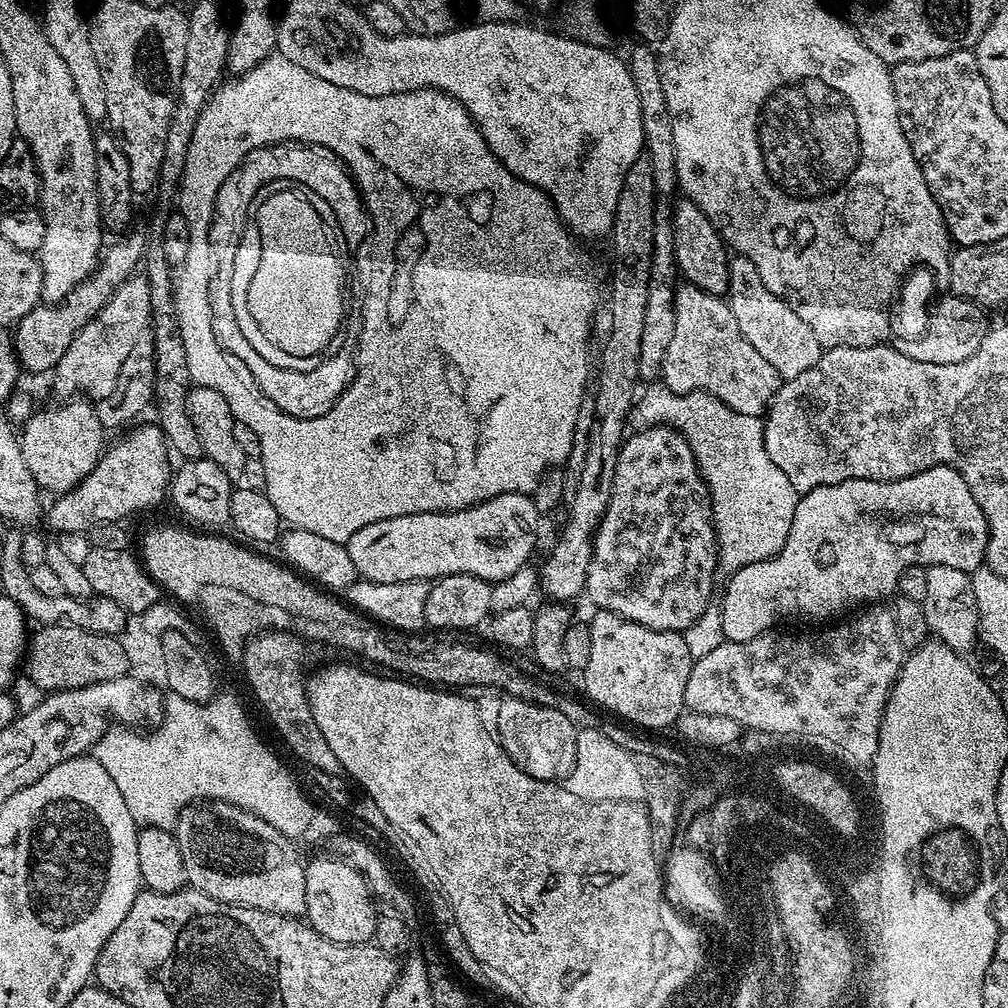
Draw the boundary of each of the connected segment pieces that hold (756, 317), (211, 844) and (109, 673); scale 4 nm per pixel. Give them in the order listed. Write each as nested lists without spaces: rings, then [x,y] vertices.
[[[739,254],[733,255],[728,262],[730,270],[730,282],[726,293],[726,303],[738,321],[738,330],[746,334],[746,342],[778,370],[781,381],[798,378],[798,374],[810,370],[818,362],[822,351],[819,338],[814,330],[804,319],[796,313],[787,300],[781,296],[775,296],[770,290],[766,290],[766,282],[758,275],[758,266],[750,262],[750,258]]]
[[[201,800],[188,804],[176,819],[174,835],[182,850],[182,860],[186,862],[188,884],[200,892],[218,898],[218,902],[237,904],[247,908],[266,910],[279,916],[303,917],[306,913],[305,861],[300,860],[297,845],[286,834],[274,830],[270,822],[242,810],[237,804],[225,800]]]
[[[49,624],[39,627],[28,644],[26,668],[31,680],[44,692],[110,682],[129,675],[130,669],[122,642],[107,632],[91,632],[73,624]]]

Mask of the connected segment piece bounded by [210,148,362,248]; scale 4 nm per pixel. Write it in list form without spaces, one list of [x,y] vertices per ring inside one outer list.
[[[264,148],[264,152],[252,152],[252,156],[248,156],[248,164],[244,164],[244,168],[240,168],[240,172],[236,172],[236,180],[232,180],[232,184],[224,184],[224,192],[218,190],[220,195],[220,216],[236,216],[236,220],[232,220],[232,224],[228,224],[228,220],[220,220],[220,224],[216,224],[216,228],[212,228],[212,237],[210,242],[212,248],[233,248],[240,240],[240,224],[244,221],[244,209],[248,207],[248,199],[256,190],[257,184],[261,180],[266,180],[268,176],[296,176],[298,180],[304,180],[304,183],[313,185],[317,192],[327,196],[327,200],[331,201],[331,209],[336,208],[338,212],[358,212],[358,201],[362,199],[360,189],[356,187],[356,181],[349,176],[344,176],[344,168],[340,168],[340,164],[336,164],[336,154],[334,150],[329,148]]]

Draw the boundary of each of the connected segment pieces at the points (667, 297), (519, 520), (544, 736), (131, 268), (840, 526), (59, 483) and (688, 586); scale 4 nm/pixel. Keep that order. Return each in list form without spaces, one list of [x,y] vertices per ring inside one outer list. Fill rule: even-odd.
[[[637,43],[637,48],[629,56],[626,63],[630,70],[630,78],[634,78],[634,87],[638,89],[638,106],[642,106],[642,130],[644,131],[644,152],[646,159],[652,166],[654,174],[654,186],[659,197],[656,206],[656,221],[654,222],[654,246],[652,247],[652,269],[648,279],[648,297],[646,298],[646,322],[642,326],[642,350],[640,351],[640,380],[652,382],[660,376],[662,362],[666,356],[666,346],[670,346],[670,338],[674,336],[674,318],[676,317],[676,290],[681,279],[680,267],[676,264],[676,250],[674,242],[674,230],[672,229],[672,214],[674,200],[672,195],[677,195],[680,183],[678,182],[678,170],[676,169],[676,151],[674,150],[674,122],[670,118],[670,106],[666,102],[666,90],[662,90],[662,78],[660,77],[660,62],[655,51],[652,52],[647,43]]]
[[[503,492],[480,504],[472,504],[457,512],[415,512],[409,516],[386,518],[370,526],[362,526],[350,537],[346,545],[357,573],[374,582],[410,582],[426,580],[435,582],[441,576],[470,574],[489,582],[505,580],[510,574],[525,567],[536,548],[536,527],[542,520],[531,495],[527,492]]]
[[[507,697],[498,708],[498,739],[504,752],[524,772],[540,781],[557,783],[572,772],[577,758],[577,723],[556,706]]]
[[[129,230],[117,235],[113,240],[116,241],[113,244],[111,241],[103,249],[102,263],[96,271],[87,276],[77,288],[73,288],[64,299],[39,304],[30,314],[17,321],[14,328],[14,343],[17,360],[25,371],[44,372],[44,374],[52,371],[64,352],[68,350],[73,338],[99,314],[118,288],[139,269],[136,267],[141,267],[146,247],[146,236],[143,231]]]
[[[935,464],[901,480],[823,484],[797,499],[786,546],[778,554],[762,562],[750,562],[750,566],[742,566],[727,577],[724,597],[718,601],[722,634],[725,640],[750,642],[758,634],[773,631],[779,620],[831,621],[857,606],[872,606],[883,601],[880,600],[883,596],[891,597],[898,589],[902,570],[910,566],[928,568],[931,564],[941,564],[971,574],[985,563],[987,545],[988,523],[982,506],[974,502],[974,494],[970,494],[970,486],[966,486],[962,474],[945,464]]]
[[[75,398],[56,406],[36,410],[22,425],[19,441],[27,469],[35,478],[38,488],[45,493],[71,493],[91,474],[105,451],[106,430],[95,407],[87,399]]]
[[[644,426],[641,429],[641,432],[636,432],[633,436],[631,433],[620,446],[612,500],[608,503],[608,509],[598,526],[596,537],[592,540],[592,561],[588,571],[586,596],[596,603],[597,609],[613,612],[630,622],[638,622],[650,630],[683,633],[685,628],[690,627],[703,614],[711,601],[708,599],[712,596],[712,575],[716,572],[716,564],[718,568],[716,527],[712,524],[712,502],[708,487],[700,476],[700,467],[696,465],[696,459],[684,435],[675,428],[667,426]]]

